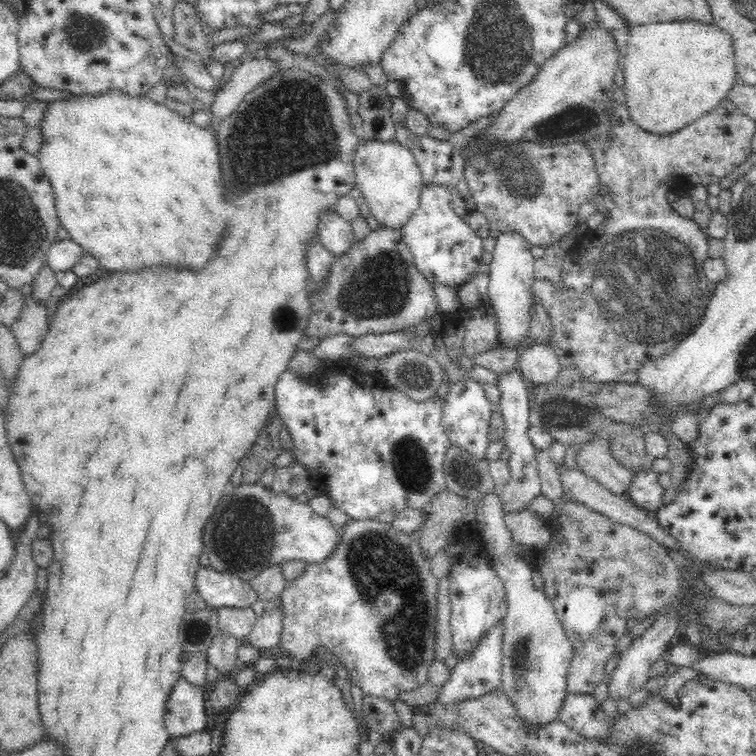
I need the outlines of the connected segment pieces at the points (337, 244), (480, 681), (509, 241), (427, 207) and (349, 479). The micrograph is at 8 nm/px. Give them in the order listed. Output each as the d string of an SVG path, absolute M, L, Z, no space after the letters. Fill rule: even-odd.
M322 208L322 212L318 214L316 235L333 256L344 254L355 241L351 221L329 208Z
M502 622L492 627L480 644L465 657L462 657L457 665L450 670L450 676L436 692L436 705L456 704L463 700L478 698L483 694L495 691L500 685L500 636L502 636Z
M500 230L496 234L496 246L492 253L492 261L489 264L489 304L500 319L498 342L512 345L520 351L532 340L529 335L529 321L531 318L530 290L535 279L535 259L530 253L531 244L515 230Z
M424 185L419 207L404 224L402 236L411 248L416 268L431 282L456 289L470 283L479 273L482 257L482 238L468 223L456 216L450 207L450 191L442 185Z
M350 368L344 370L344 374L319 374L317 377L312 376L310 379L303 379L289 370L280 374L275 387L275 406L281 421L291 435L294 450L296 450L297 462L308 469L312 486L321 493L326 493L333 506L343 510L349 520L372 519L378 512L392 513L396 512L396 510L402 510L406 506L416 510L428 507L429 502L436 496L436 493L446 488L442 462L451 443L441 423L442 399L436 394L428 400L416 402L408 398L400 390L390 386L387 382L380 382L380 378L364 378L363 373L356 374L357 372L357 369Z

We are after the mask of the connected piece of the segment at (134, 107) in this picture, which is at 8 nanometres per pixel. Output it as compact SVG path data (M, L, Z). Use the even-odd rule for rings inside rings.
M116 89L107 93L82 96L72 95L70 99L58 99L49 102L47 109L41 119L43 128L43 143L37 157L42 162L44 174L50 179L53 191L56 194L56 210L59 221L68 231L69 238L77 242L88 255L98 259L99 266L106 268L110 272L138 272L148 266L168 266L168 268L180 268L180 270L190 270L190 272L200 272L208 264L208 256L212 256L212 250L218 248L218 244L224 238L224 232L230 224L230 219L236 215L236 208L228 198L224 198L224 182L222 180L221 158L219 144L214 131L200 128L191 117L183 117L179 112L166 108L163 103L156 103L145 95L129 95L128 93ZM214 198L214 204L224 202L224 216L212 218L210 210L204 204L206 200Z

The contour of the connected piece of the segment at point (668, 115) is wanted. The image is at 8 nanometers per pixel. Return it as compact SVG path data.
M696 21L648 22L629 24L626 54L622 57L624 102L630 119L640 129L658 136L674 134L717 108L736 83L732 41L715 24Z

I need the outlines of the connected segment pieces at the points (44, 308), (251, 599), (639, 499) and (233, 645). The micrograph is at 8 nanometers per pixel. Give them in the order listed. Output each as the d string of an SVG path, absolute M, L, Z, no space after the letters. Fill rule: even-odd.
M33 293L24 298L22 311L11 327L23 355L40 349L40 344L48 333L51 308L33 296Z
M210 565L197 570L193 586L207 606L218 609L243 609L252 606L259 599L248 580L240 578L235 572L216 570Z
M652 469L635 474L632 479L628 499L641 509L657 511L662 507L664 488L658 482L658 473Z
M219 630L205 651L207 662L215 666L221 676L239 671L243 666L236 662L236 650L239 645L237 638Z

